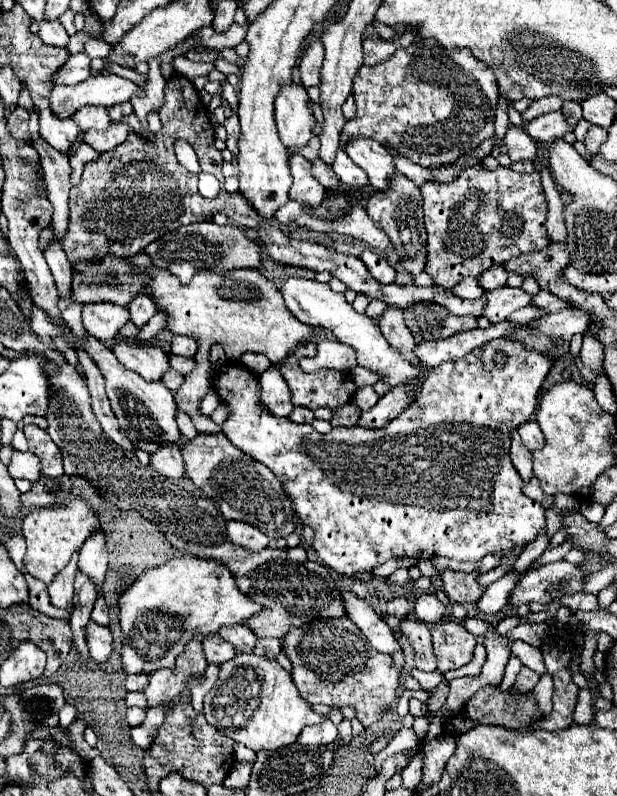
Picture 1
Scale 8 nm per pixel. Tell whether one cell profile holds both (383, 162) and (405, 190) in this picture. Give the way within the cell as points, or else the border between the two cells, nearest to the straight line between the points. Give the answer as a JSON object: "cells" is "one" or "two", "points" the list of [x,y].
{"cells":"two","points":[[374,192],[386,193],[387,189],[390,189],[390,176],[393,175],[393,173],[396,173],[397,171]]}

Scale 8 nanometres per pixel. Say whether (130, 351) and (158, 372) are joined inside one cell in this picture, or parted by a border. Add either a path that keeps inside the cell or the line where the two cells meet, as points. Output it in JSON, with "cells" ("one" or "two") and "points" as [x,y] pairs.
{"cells":"one","points":[[148,361]]}

